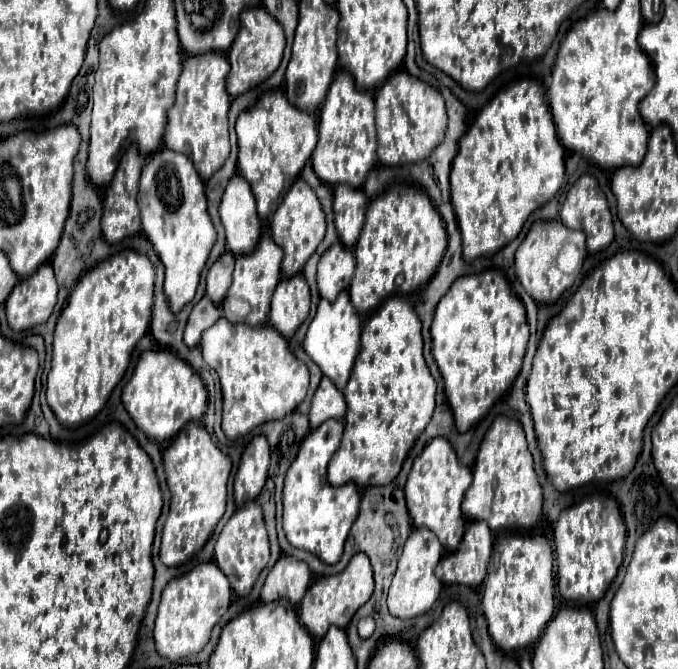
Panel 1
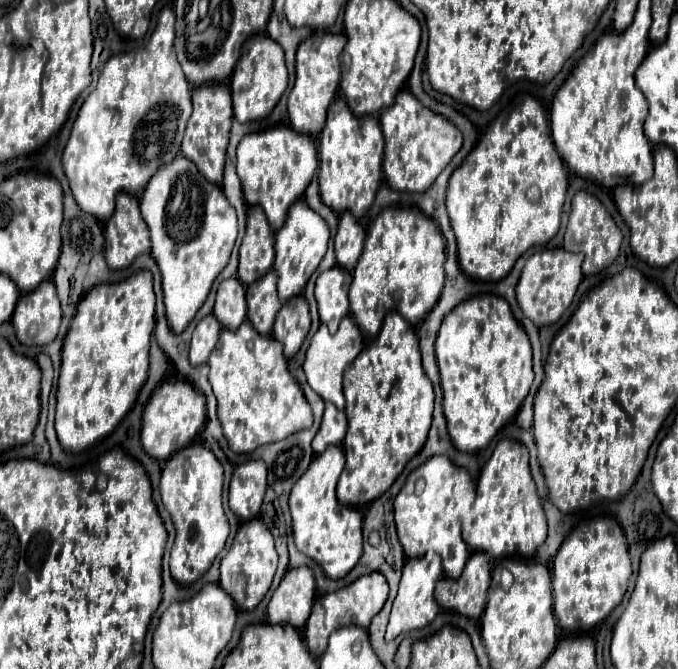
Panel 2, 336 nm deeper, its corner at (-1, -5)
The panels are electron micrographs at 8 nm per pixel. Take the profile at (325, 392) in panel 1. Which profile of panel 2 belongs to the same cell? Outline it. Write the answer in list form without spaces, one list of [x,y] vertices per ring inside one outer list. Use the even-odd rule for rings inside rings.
[[[326,403],[320,431],[312,443],[314,451],[322,453],[328,445],[342,445],[346,429],[348,429],[348,421],[346,421],[344,411],[338,411],[332,403]]]

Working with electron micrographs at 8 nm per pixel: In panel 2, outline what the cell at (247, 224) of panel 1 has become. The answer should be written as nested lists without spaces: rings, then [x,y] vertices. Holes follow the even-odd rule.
[[[258,205],[250,207],[238,267],[238,279],[244,285],[254,283],[254,279],[260,279],[262,275],[266,275],[266,271],[270,271],[274,263],[272,245],[274,245],[274,231],[270,229],[262,207]]]

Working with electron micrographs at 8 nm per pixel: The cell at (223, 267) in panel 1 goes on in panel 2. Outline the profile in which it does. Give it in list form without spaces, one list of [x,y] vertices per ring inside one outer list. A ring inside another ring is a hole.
[[[230,277],[220,283],[216,291],[216,305],[214,317],[222,323],[224,329],[240,327],[246,319],[246,299],[244,299],[244,285],[238,277]]]

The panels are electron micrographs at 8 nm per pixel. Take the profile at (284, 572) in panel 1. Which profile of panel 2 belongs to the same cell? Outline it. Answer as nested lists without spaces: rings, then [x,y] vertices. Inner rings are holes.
[[[310,567],[288,569],[268,603],[270,623],[290,623],[304,627],[316,595],[316,583]]]

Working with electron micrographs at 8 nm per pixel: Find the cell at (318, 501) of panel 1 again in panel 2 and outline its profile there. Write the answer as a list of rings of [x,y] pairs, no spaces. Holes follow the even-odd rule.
[[[330,445],[322,455],[316,455],[294,485],[290,493],[290,513],[292,513],[292,533],[296,549],[322,565],[330,579],[340,579],[350,573],[362,555],[362,513],[356,507],[342,505],[336,499],[336,483],[344,469],[342,447]]]

